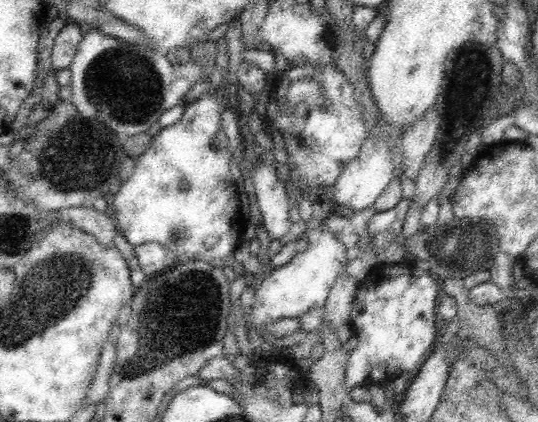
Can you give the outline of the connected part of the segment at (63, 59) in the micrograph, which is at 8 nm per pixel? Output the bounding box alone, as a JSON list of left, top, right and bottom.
[51,21,84,71]

